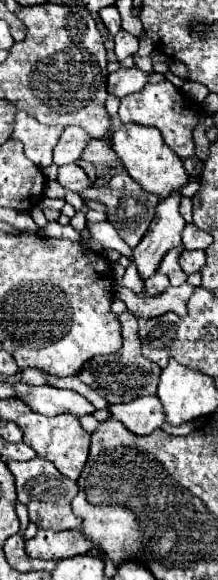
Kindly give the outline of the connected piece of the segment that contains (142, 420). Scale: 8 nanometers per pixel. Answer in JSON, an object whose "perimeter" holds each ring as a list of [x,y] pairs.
{"perimeter":[[[140,397],[126,405],[110,405],[110,415],[134,435],[150,435],[166,421],[158,397]]]}

